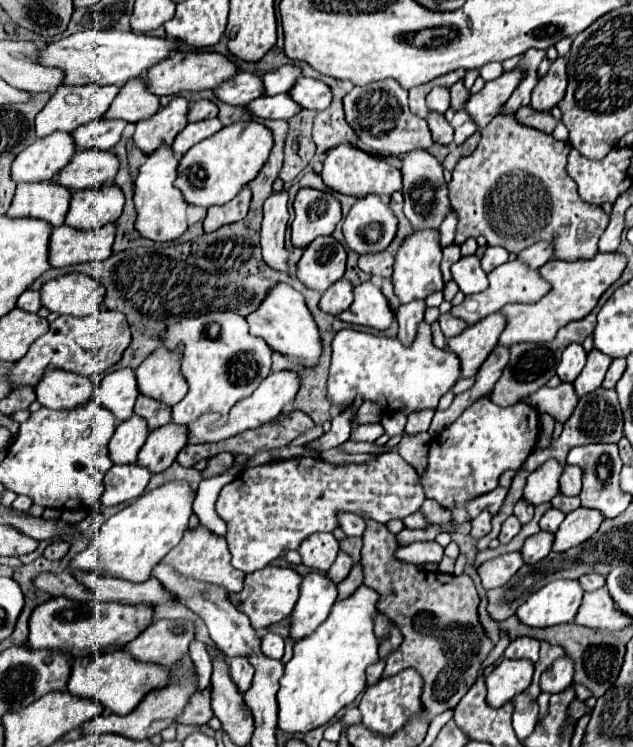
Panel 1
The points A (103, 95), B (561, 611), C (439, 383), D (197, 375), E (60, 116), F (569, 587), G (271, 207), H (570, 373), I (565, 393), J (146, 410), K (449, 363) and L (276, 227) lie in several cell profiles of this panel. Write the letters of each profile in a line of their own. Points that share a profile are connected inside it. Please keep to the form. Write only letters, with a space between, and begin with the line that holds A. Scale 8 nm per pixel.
A E
B F
C K
D
G L
H
I
J

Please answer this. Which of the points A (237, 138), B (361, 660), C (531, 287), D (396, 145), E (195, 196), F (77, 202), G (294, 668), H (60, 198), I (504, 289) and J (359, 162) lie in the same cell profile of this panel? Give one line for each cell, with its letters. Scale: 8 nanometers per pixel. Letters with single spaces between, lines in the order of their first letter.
A E
B G
C I
D
F
H
J

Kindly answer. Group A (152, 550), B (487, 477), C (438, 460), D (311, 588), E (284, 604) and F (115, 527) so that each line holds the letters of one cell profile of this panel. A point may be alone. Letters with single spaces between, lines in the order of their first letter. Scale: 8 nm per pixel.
A F
B C
D
E

